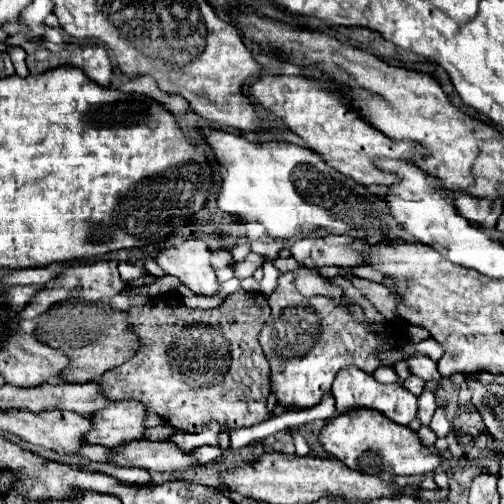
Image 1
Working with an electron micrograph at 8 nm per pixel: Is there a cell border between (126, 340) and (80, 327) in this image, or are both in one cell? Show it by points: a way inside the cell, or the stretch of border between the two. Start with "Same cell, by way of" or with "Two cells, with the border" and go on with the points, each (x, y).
Same cell, by way of (101, 339)

